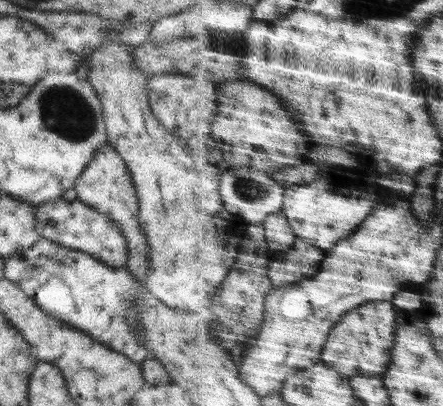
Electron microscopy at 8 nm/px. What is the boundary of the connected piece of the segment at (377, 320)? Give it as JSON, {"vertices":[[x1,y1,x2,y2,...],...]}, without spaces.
{"vertices":[[369,301,361,305,359,309,353,309,338,322,330,333,325,348,321,355,321,361,338,373,350,377,369,375,384,378,389,365,393,362,393,345,399,309,392,301]]}

